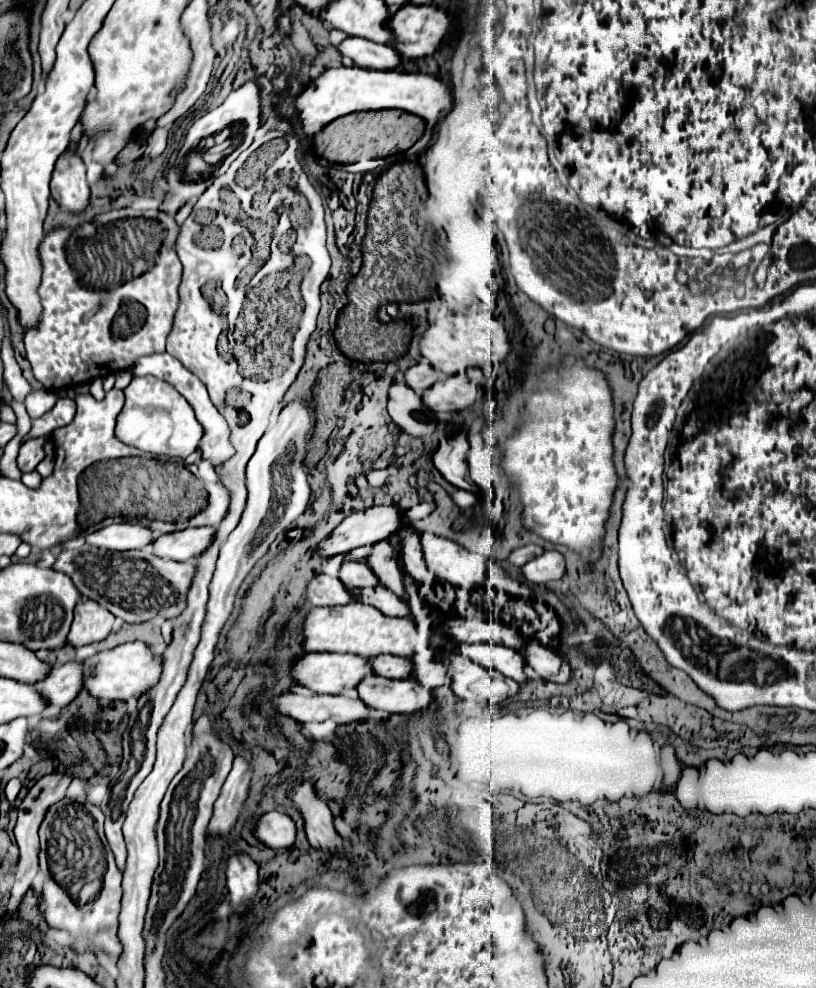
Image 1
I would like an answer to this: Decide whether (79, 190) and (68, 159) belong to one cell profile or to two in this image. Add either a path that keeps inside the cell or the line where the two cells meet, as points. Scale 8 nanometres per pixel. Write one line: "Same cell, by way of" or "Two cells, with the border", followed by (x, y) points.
Same cell, by way of (75, 167)

